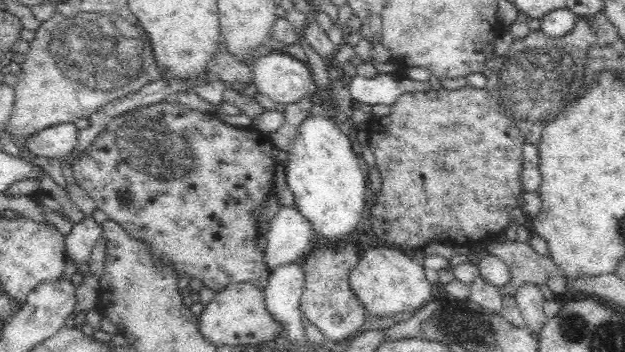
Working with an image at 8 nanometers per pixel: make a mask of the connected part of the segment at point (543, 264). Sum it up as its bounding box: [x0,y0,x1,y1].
[485,240,563,298]

